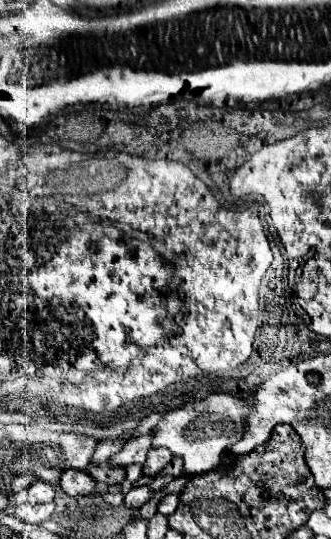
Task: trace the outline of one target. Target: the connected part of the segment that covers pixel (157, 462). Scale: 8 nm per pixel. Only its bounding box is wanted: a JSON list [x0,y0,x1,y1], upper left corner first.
[143,447,173,477]

